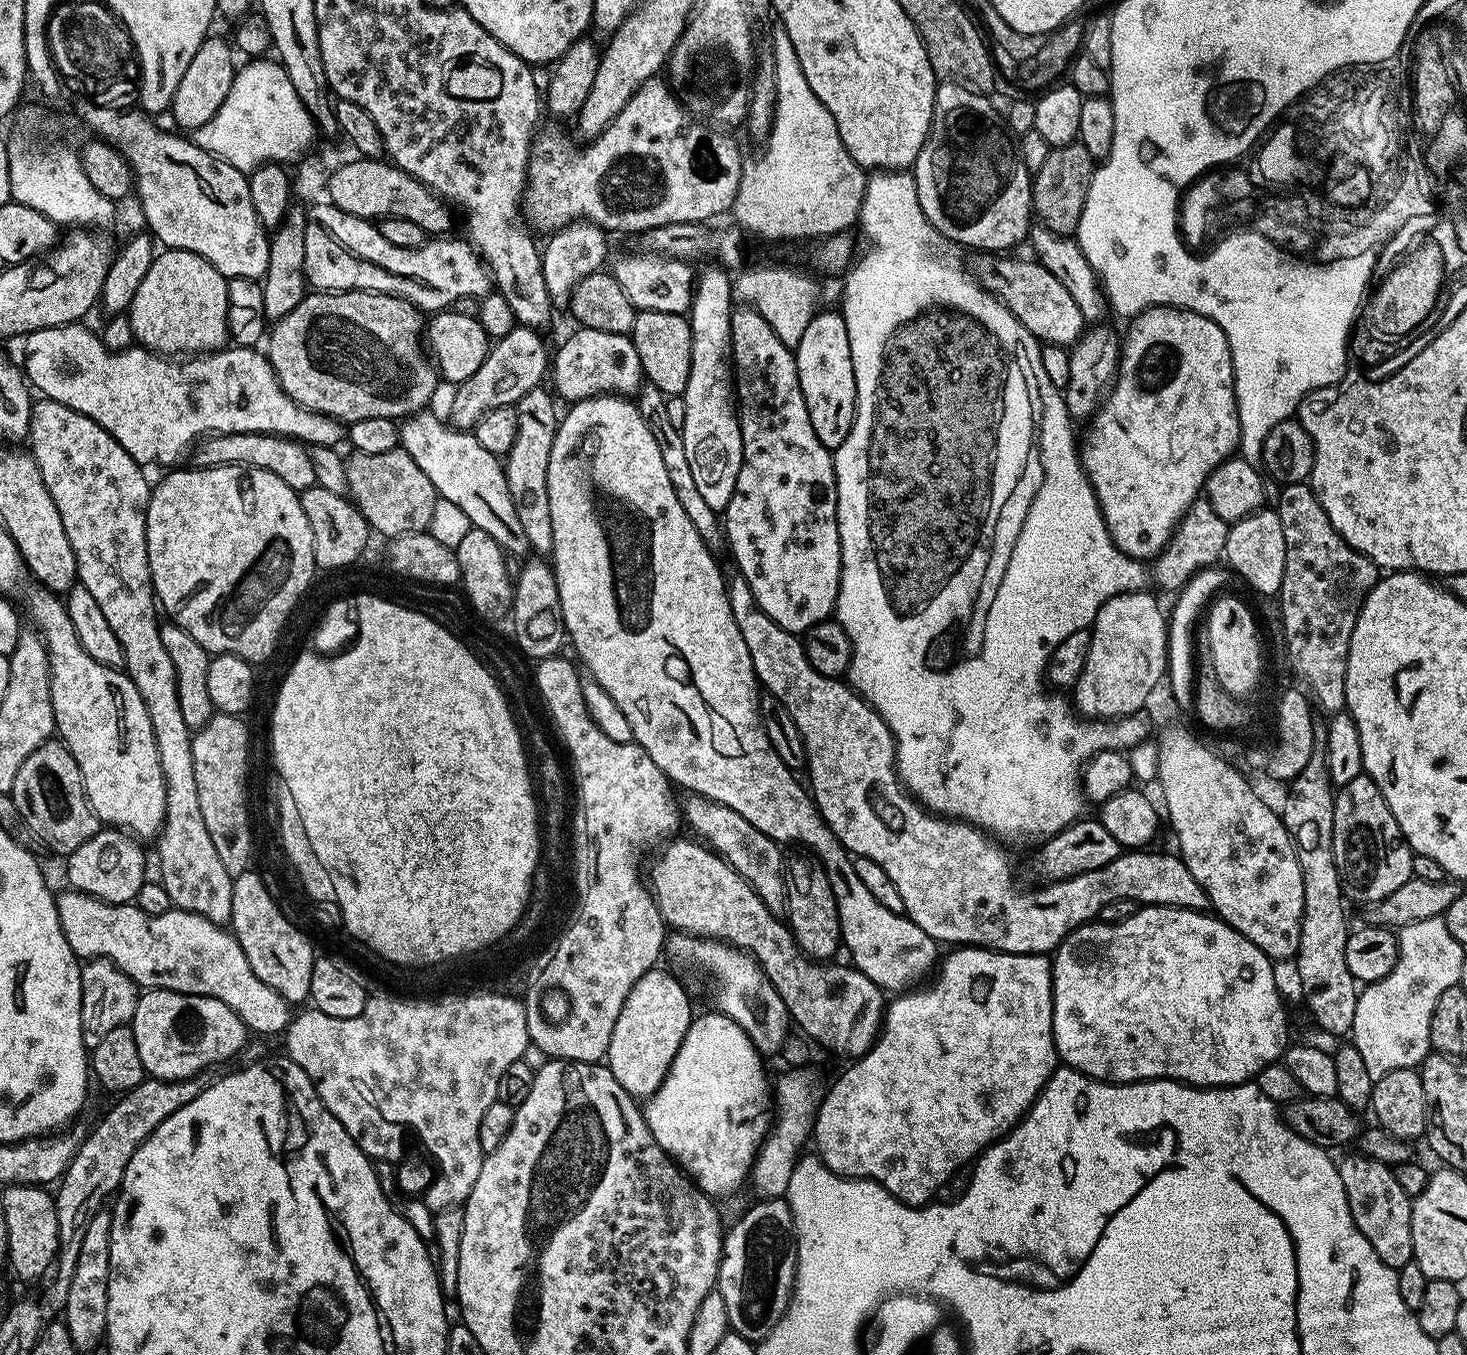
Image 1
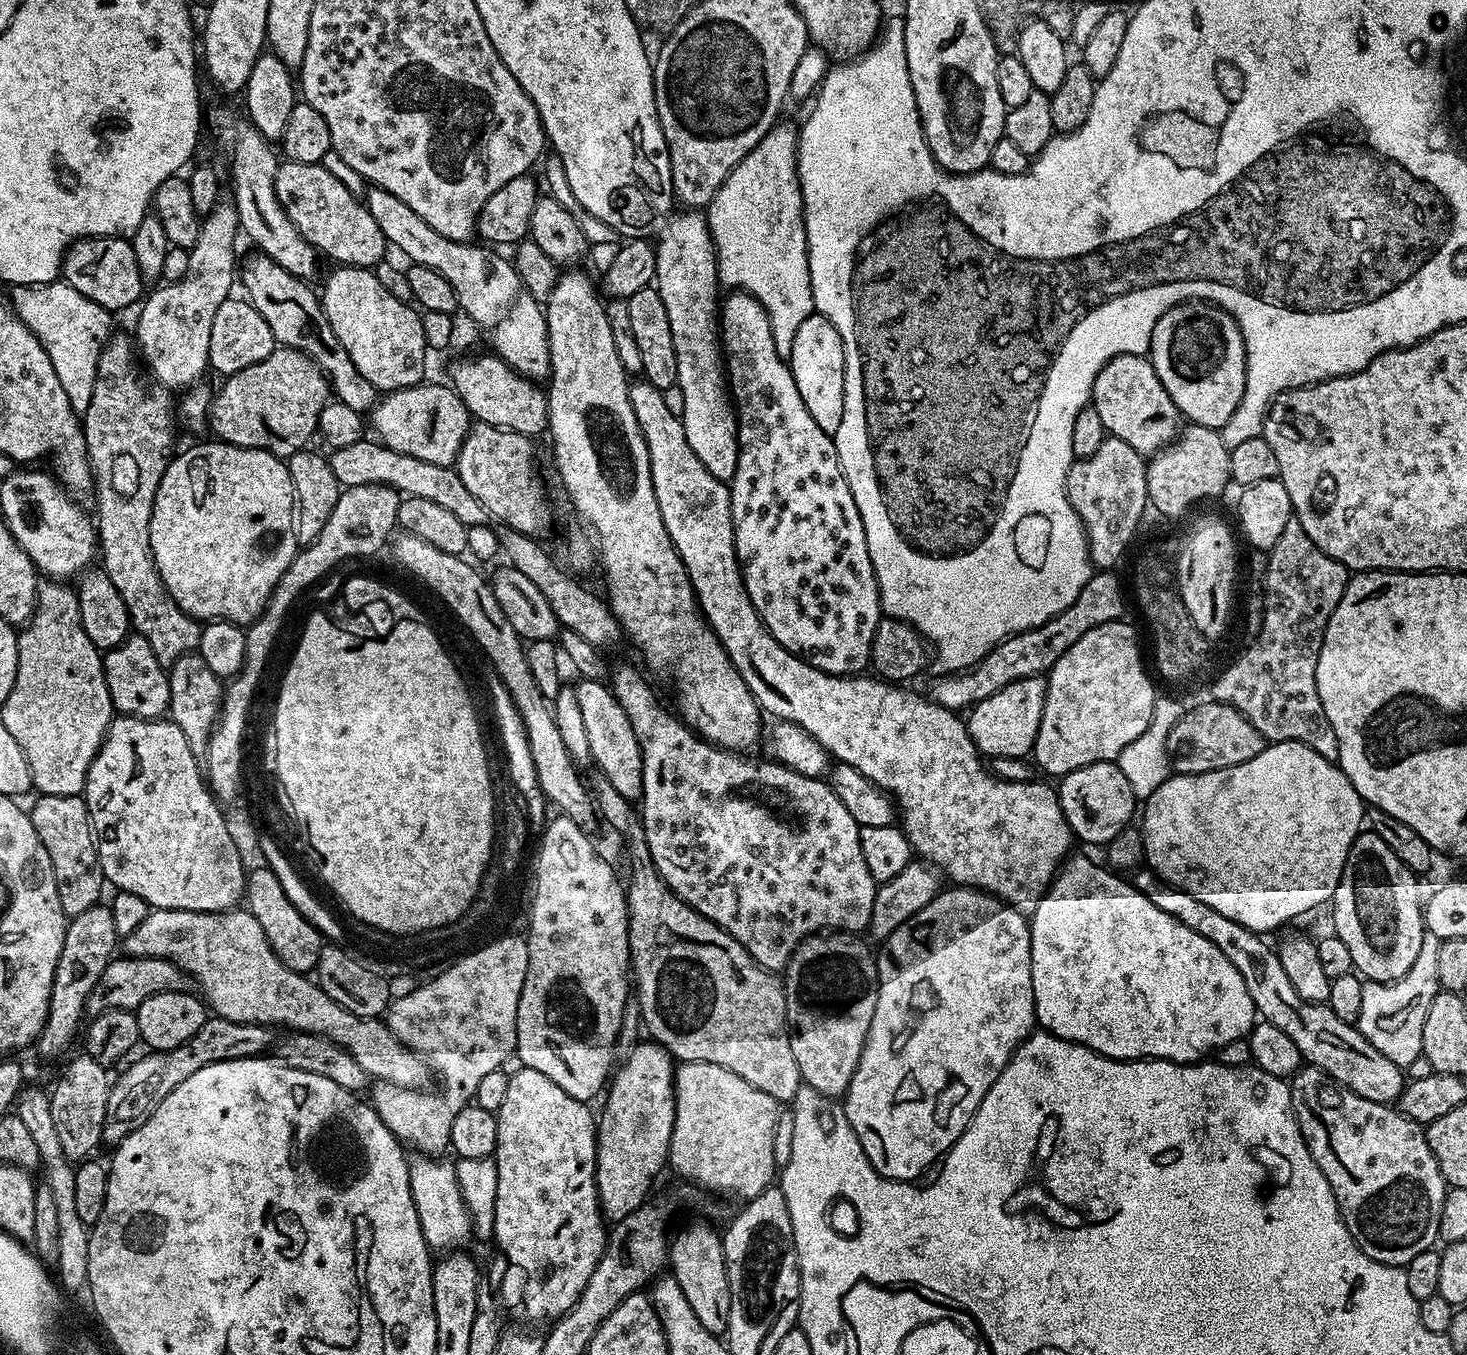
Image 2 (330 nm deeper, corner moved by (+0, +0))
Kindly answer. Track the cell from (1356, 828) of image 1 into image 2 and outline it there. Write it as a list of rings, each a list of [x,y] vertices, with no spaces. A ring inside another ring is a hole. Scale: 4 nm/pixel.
[[[1370,830],[1361,831],[1353,840],[1348,855],[1344,857],[1342,878],[1336,881],[1336,892],[1330,898],[1332,924],[1336,927],[1333,928],[1334,935],[1342,938],[1342,942],[1346,942],[1350,949],[1353,969],[1365,981],[1389,984],[1402,978],[1402,974],[1406,974],[1406,970],[1414,966],[1414,958],[1418,958],[1418,950],[1422,950],[1422,938],[1426,931],[1422,892],[1420,896],[1416,880],[1417,873],[1406,867],[1398,854],[1394,854],[1394,850],[1390,850],[1390,846],[1386,846],[1386,842],[1382,842],[1382,838],[1378,838],[1378,834]]]

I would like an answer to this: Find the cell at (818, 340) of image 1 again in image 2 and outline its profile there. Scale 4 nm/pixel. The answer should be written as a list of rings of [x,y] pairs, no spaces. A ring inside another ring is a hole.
[[[813,314],[798,326],[798,335],[794,337],[794,346],[790,357],[790,367],[798,394],[810,410],[810,418],[826,430],[826,434],[835,437],[838,426],[842,426],[844,409],[844,347],[838,330],[834,330],[825,316]]]

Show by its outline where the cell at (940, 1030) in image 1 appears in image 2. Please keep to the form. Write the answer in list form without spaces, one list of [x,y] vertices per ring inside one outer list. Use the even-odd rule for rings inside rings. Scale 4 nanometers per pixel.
[[[952,886],[949,887],[949,889],[949,892],[944,892],[944,890],[937,891],[936,897],[934,897],[925,908],[918,910],[918,914],[914,914],[905,924],[898,926],[898,930],[894,930],[894,934],[890,934],[887,940],[883,941],[881,948],[884,949],[878,952],[878,959],[876,961],[876,969],[880,975],[880,985],[878,986],[878,1006],[874,1006],[874,1022],[870,1022],[870,1034],[866,1034],[866,1046],[862,1050],[862,1058],[858,1058],[858,1066],[854,1070],[854,1078],[850,1078],[848,1091],[845,1092],[842,1097],[844,1113],[848,1119],[848,1124],[854,1130],[858,1142],[862,1142],[862,1150],[866,1154],[866,1158],[872,1163],[874,1170],[888,1180],[915,1181],[915,1176],[922,1175],[936,1159],[937,1163],[941,1157],[951,1150],[954,1142],[966,1130],[966,1126],[970,1122],[972,1115],[978,1110],[982,1098],[986,1098],[990,1086],[994,1086],[994,1082],[998,1082],[998,1074],[1002,1074],[1002,1070],[1012,1060],[1012,1056],[1018,1050],[1018,1046],[1028,1036],[1032,1035],[1034,1029],[1037,1027],[1036,1007],[1034,1006],[1034,982],[1032,981],[1032,930],[1029,917],[1025,915],[1025,913],[1019,912],[1017,908],[1012,908],[1010,905],[1005,904],[1004,901],[996,899],[995,896],[981,892],[979,888]]]

